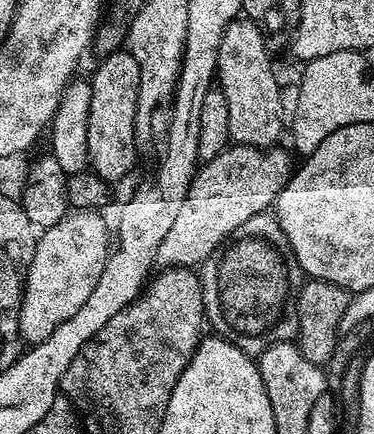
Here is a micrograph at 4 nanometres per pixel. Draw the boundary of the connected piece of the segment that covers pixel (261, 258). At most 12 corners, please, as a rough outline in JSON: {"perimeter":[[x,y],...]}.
{"perimeter":[[275,216],[202,273],[211,332],[259,355],[300,331],[302,270]]}

